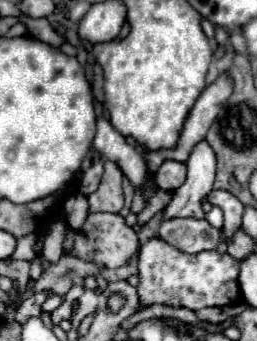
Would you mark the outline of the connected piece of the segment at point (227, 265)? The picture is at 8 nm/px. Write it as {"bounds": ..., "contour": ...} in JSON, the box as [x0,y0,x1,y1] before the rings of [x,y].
{"bounds":[138,236,240,310],"contour":[[[160,236],[150,238],[138,250],[138,298],[142,304],[170,304],[190,310],[202,310],[208,306],[230,306],[238,300],[238,272],[240,264],[228,254],[200,252],[184,254],[172,248]]]}

